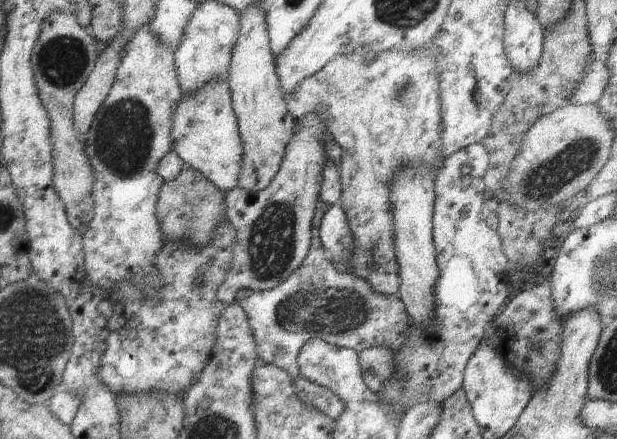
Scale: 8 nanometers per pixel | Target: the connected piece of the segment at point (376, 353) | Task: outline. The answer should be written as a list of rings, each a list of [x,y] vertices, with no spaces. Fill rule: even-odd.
[[[369,347],[359,353],[365,384],[374,393],[380,393],[394,376],[394,356],[385,347]]]

